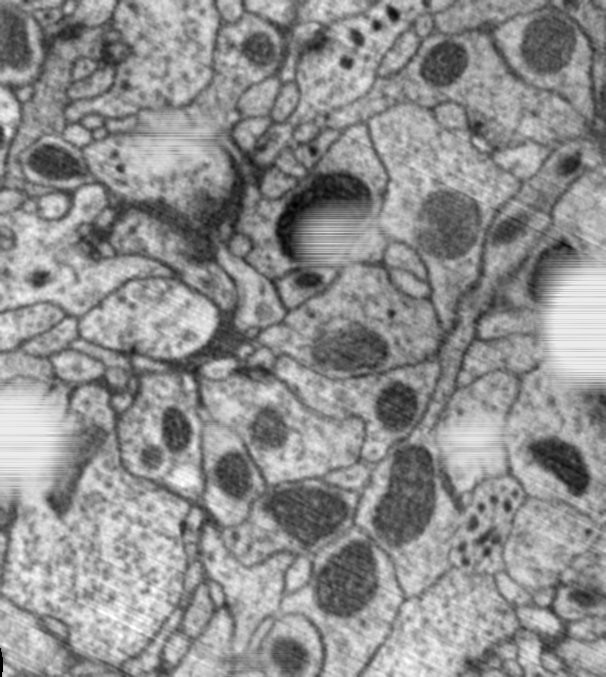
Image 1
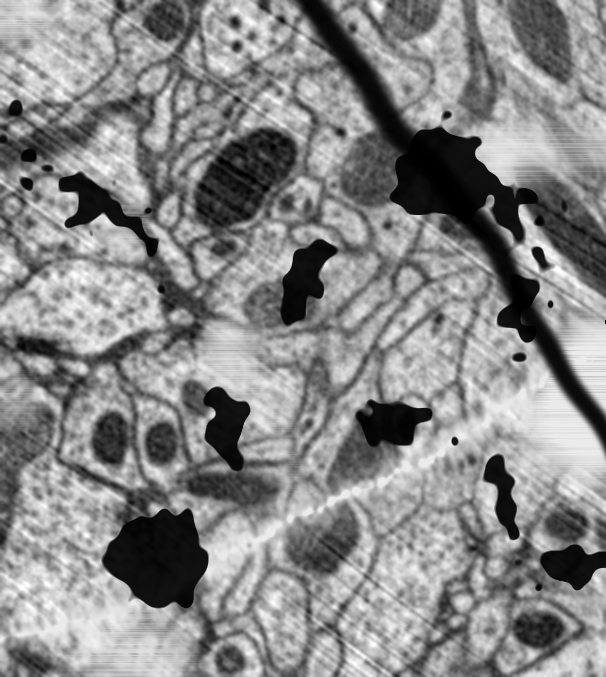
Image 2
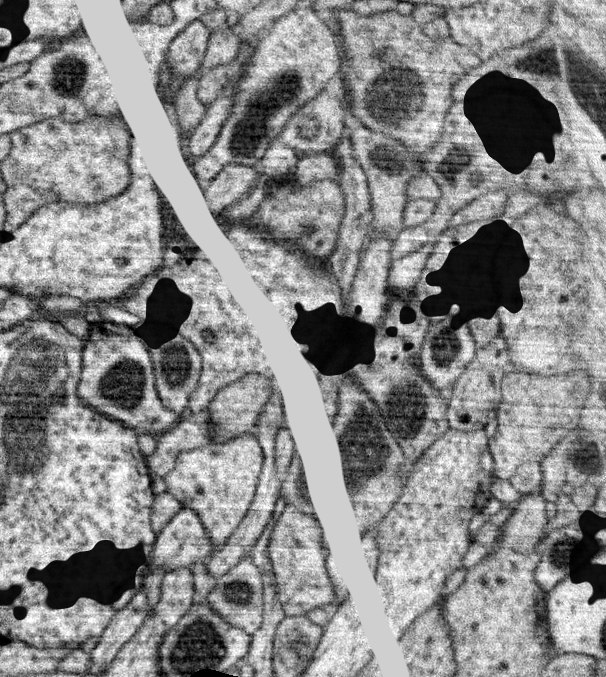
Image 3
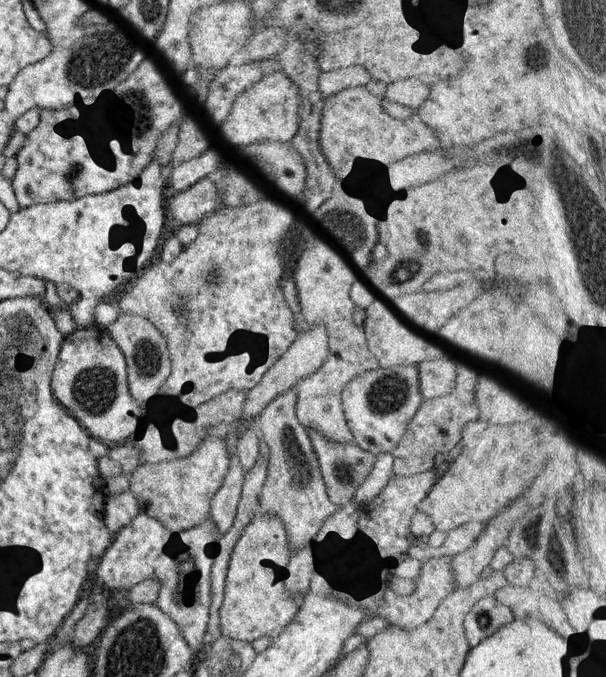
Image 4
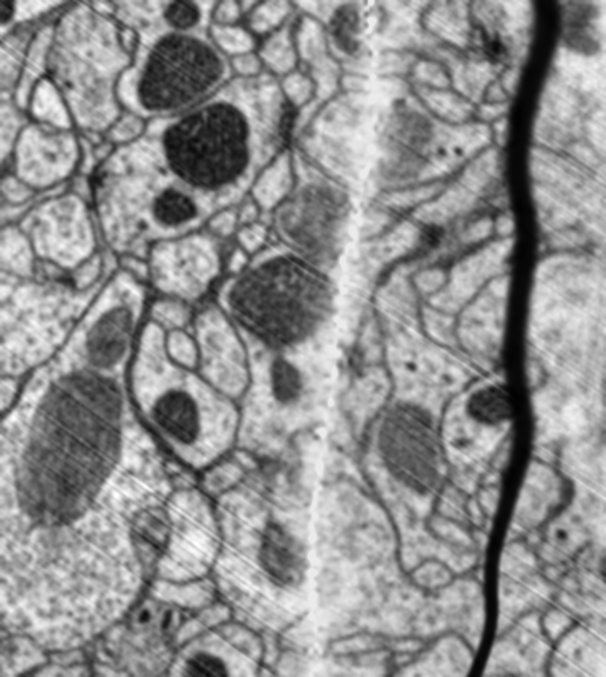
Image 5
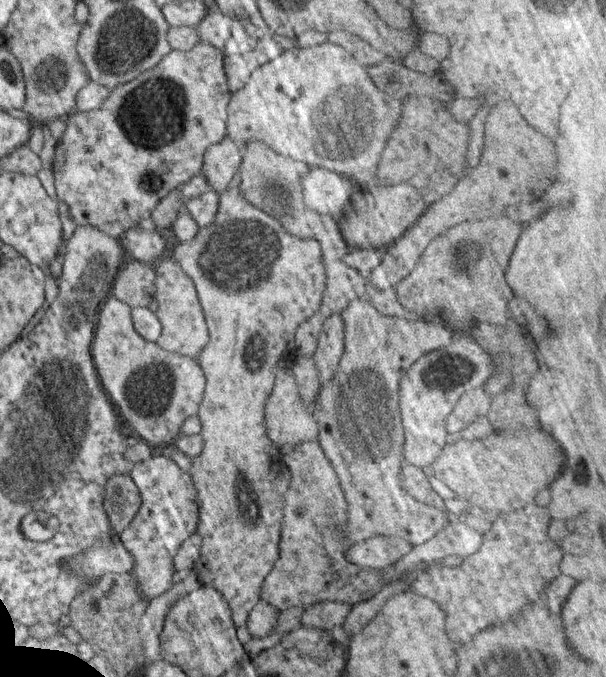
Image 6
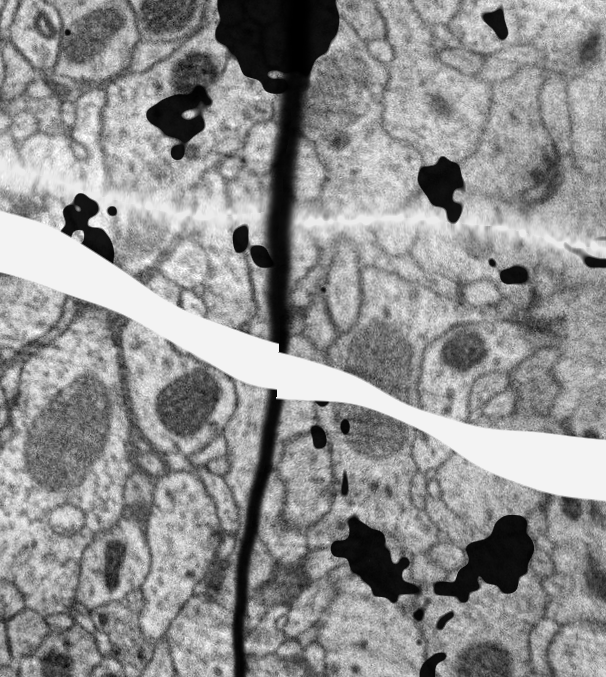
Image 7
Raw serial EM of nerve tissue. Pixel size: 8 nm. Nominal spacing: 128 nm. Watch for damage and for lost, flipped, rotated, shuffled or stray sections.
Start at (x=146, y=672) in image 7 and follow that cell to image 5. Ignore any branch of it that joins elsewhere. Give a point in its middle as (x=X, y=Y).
(x=218, y=613)

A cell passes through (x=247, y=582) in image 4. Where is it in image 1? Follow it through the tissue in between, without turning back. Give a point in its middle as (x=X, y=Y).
(x=291, y=654)

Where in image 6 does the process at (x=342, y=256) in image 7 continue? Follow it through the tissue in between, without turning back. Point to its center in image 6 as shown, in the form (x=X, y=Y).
(x=330, y=347)

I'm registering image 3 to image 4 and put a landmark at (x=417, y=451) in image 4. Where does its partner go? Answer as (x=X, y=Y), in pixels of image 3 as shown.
(x=473, y=399)

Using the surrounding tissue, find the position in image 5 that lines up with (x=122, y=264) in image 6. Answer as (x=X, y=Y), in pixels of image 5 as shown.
(x=164, y=290)

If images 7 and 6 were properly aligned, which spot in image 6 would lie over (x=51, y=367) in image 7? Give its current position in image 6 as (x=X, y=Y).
(x=27, y=370)

